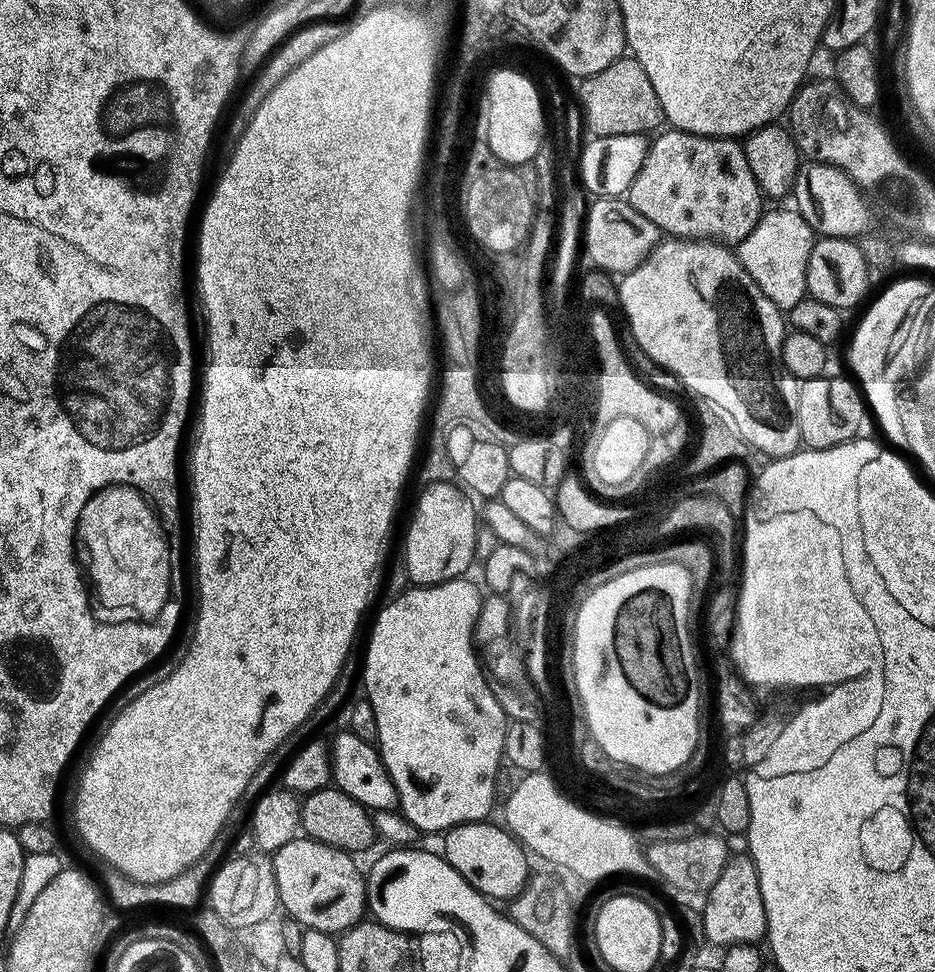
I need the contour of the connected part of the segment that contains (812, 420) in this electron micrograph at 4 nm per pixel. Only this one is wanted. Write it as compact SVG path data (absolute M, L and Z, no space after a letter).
M825 374L801 383L798 426L801 445L805 449L834 447L852 440L863 431L861 428L865 416L868 416L868 408L859 387L849 377L846 378Z

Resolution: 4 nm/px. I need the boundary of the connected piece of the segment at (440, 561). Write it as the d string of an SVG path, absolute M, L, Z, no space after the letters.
M433 483L423 489L420 501L412 512L408 533L404 536L404 568L408 571L411 583L416 586L443 584L446 580L463 577L464 572L476 560L475 538L478 525L478 508L475 508L458 489L455 483Z

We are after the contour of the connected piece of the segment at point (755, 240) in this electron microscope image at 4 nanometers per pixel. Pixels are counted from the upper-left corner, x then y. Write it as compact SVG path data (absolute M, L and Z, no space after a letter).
M795 209L765 211L758 225L736 246L743 268L755 284L782 312L807 297L806 264L816 241L816 233Z

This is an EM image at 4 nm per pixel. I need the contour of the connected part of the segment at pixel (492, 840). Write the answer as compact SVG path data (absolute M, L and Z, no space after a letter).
M492 823L459 824L456 828L449 828L442 836L442 855L449 866L458 870L458 874L462 874L462 878L466 878L466 882L489 901L511 902L523 891L530 877L526 849L507 827Z

